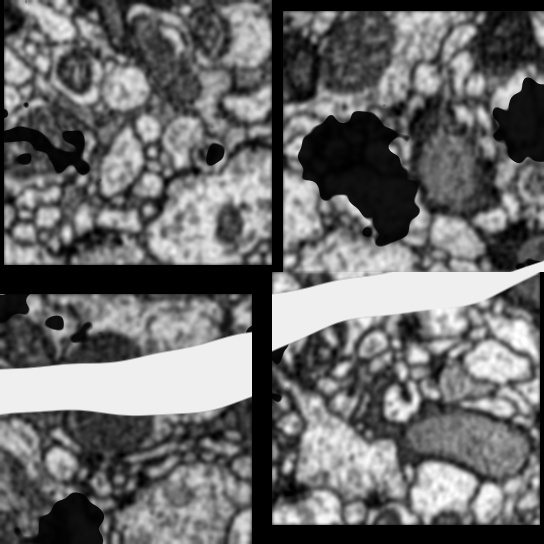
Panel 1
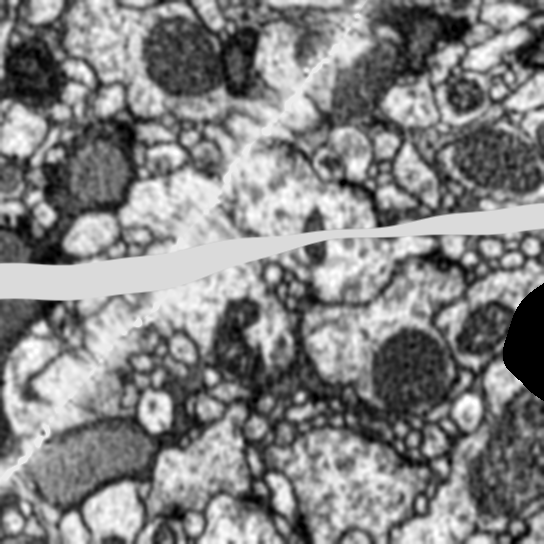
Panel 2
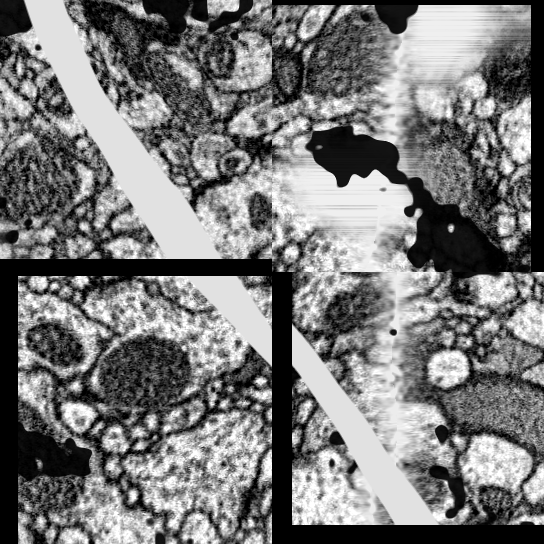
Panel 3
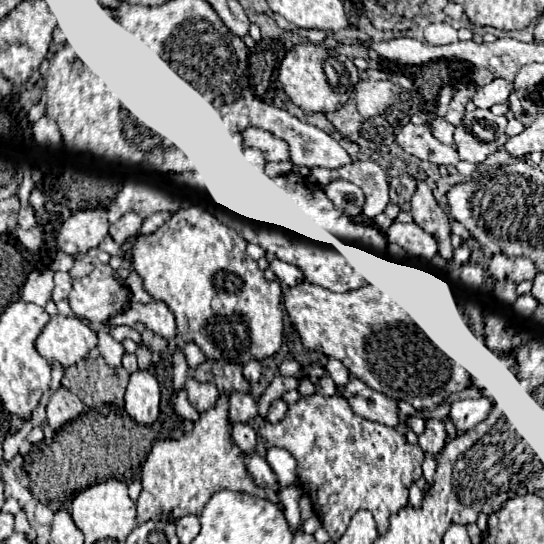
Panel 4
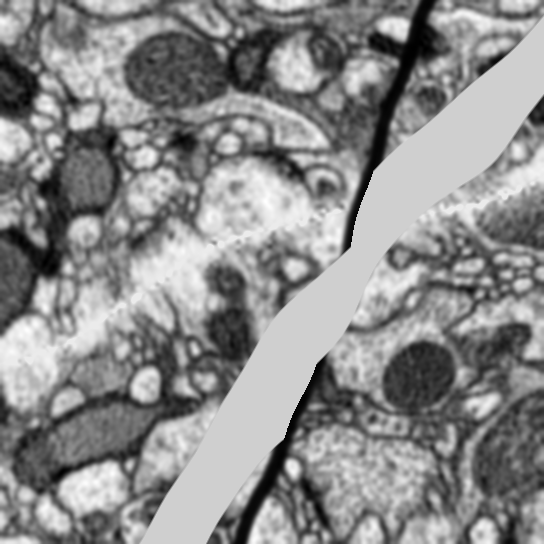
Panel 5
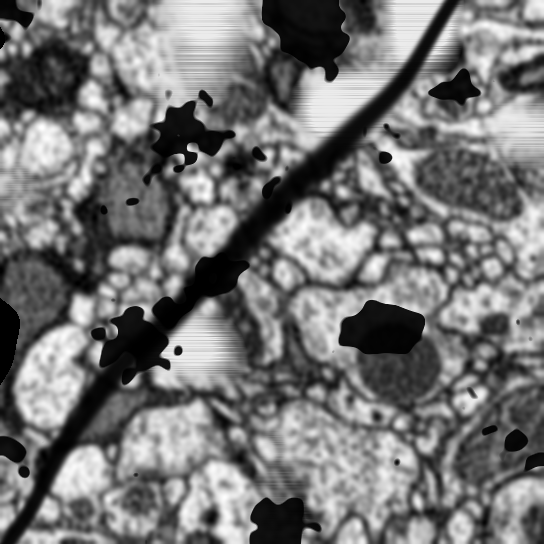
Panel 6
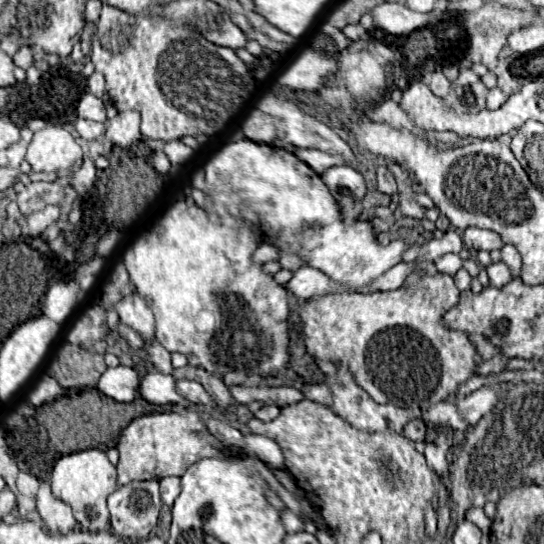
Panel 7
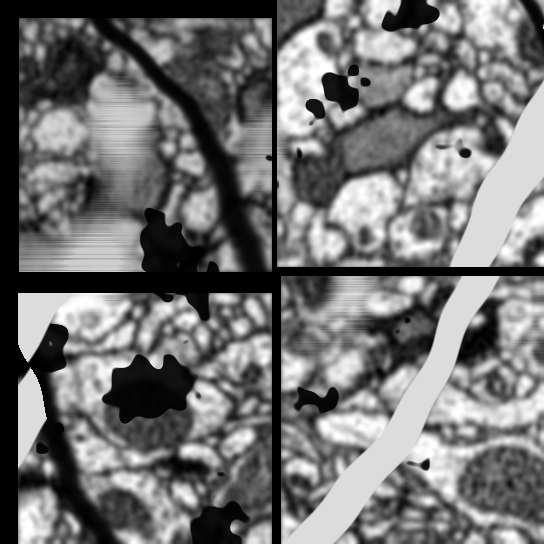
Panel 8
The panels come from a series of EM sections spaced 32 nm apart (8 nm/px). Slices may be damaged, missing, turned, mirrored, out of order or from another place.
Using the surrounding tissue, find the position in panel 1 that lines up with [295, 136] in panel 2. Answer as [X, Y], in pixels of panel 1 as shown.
[242, 132]

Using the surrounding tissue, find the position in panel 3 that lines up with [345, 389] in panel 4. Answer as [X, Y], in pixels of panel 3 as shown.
[209, 404]

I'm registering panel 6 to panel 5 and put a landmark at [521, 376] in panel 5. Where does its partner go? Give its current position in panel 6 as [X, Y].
[502, 371]

